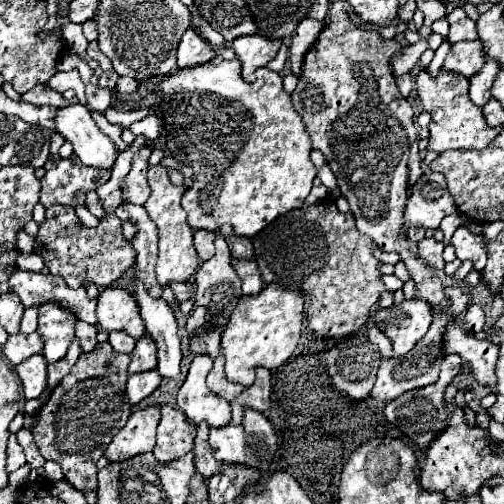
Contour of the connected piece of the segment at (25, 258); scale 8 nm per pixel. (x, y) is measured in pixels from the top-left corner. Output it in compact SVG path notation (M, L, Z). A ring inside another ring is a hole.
M25 252L19 254L17 266L19 266L19 270L27 270L27 272L41 272L43 270L41 258L37 254L25 254Z

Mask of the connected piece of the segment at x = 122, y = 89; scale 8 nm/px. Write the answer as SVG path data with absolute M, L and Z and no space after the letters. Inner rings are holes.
M121 76L119 82L117 82L115 92L121 94L121 96L127 96L127 94L135 92L137 88L139 88L139 80L135 80L135 78L131 78L131 76Z

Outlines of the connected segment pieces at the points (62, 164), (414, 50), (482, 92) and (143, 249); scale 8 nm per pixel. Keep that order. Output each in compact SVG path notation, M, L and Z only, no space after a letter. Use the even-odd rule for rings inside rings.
M75 153L66 159L60 158L58 154L50 155L43 168L47 174L41 180L41 204L45 208L53 204L65 204L65 206L85 204L85 194L96 190L110 178L109 170L85 166Z
M429 24L423 26L423 28L419 30L419 34L421 34L419 44L413 44L413 46L409 46L409 48L403 48L401 52L397 52L397 56L393 56L393 74L395 74L395 76L409 74L409 72L413 70L413 66L417 64L417 60L421 58L421 54L429 48L427 40L429 40L429 36L433 34L431 26L429 26Z
M487 60L481 74L473 76L469 96L471 96L473 104L477 104L479 108L483 108L491 100L491 86L493 86L493 80L499 70L501 70L501 66L495 60Z
M123 204L123 208L131 214L131 220L137 226L137 236L131 240L131 244L137 250L137 264L135 264L135 276L145 284L147 292L153 298L161 298L161 284L155 278L155 260L157 260L157 226L147 216L143 206L131 206Z

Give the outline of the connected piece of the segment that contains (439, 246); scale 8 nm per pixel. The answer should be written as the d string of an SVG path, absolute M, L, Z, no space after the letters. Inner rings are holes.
M423 238L419 244L419 256L435 270L443 268L443 242L437 242L435 238Z

